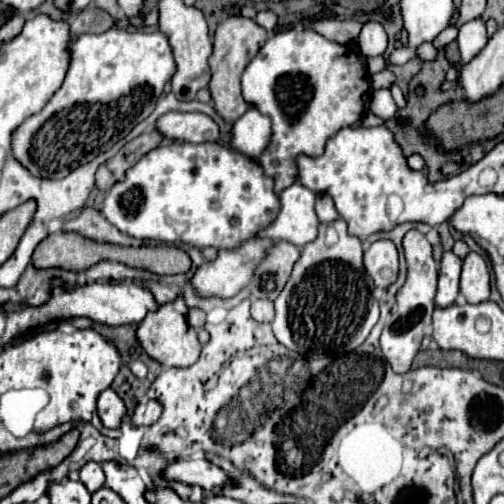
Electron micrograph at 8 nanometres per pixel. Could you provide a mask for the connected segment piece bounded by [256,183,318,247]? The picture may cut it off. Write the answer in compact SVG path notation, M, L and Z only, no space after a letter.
M300 183L290 185L280 195L280 213L272 225L260 231L258 239L284 239L298 247L310 243L318 235L318 217L314 211L316 195Z

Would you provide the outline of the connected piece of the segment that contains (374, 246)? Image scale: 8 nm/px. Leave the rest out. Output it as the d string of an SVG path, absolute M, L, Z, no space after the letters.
M390 239L374 241L364 251L364 269L376 287L388 287L398 277L398 249Z

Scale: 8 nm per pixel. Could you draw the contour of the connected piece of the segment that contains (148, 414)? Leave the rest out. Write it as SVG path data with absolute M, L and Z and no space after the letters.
M146 401L146 403L140 403L136 409L134 409L134 415L132 415L132 423L134 427L148 427L152 425L162 413L162 405L158 401Z

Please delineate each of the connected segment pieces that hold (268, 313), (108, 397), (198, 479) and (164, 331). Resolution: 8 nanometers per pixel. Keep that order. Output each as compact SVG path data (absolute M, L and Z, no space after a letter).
M254 299L252 301L252 317L256 321L270 323L274 319L274 303L268 299Z
M106 389L106 391L102 391L102 395L98 395L96 407L98 407L98 417L100 417L102 425L108 429L116 429L126 413L122 399L112 389Z
M174 459L160 471L160 475L168 481L200 485L206 491L228 483L228 475L206 459Z
M178 293L178 299L174 299L172 303L160 305L158 311L150 311L150 315L146 315L142 323L138 323L136 339L148 357L168 367L190 367L200 357L200 343L192 327L188 325L188 307L182 293Z

